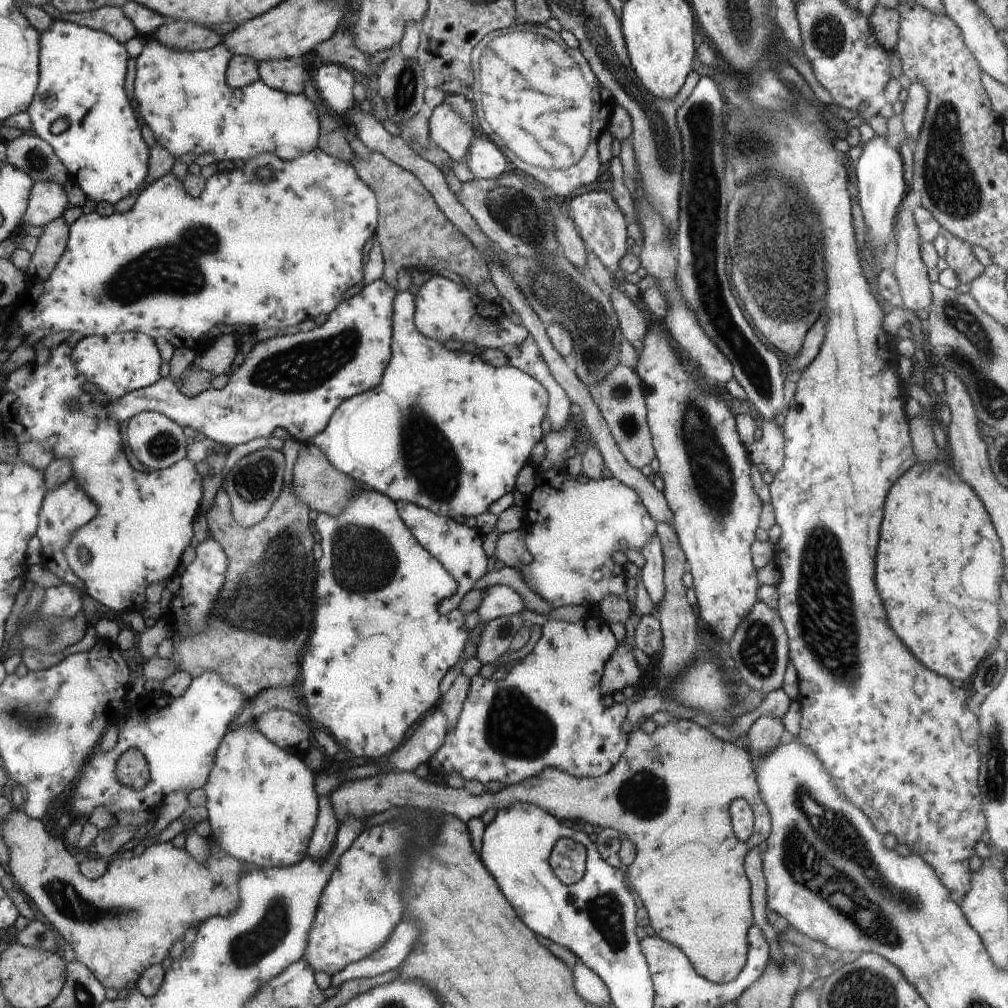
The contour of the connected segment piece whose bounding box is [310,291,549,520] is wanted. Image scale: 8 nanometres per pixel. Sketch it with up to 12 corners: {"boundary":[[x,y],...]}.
{"boundary":[[392,304],[382,382],[310,442],[394,502],[476,518],[548,394]]}

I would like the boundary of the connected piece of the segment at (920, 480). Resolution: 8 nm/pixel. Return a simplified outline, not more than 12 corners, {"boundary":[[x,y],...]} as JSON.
{"boundary":[[943,463],[888,492],[874,582],[932,672],[998,649],[1001,542]]}

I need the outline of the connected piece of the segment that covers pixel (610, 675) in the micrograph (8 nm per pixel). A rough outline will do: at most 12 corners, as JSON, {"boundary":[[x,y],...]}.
{"boundary":[[619,643],[606,662],[600,694],[613,696],[641,677],[634,647]]}

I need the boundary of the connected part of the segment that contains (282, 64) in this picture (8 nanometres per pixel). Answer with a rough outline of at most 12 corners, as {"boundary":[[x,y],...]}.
{"boundary":[[302,60],[258,64],[260,81],[302,94],[307,71]]}

